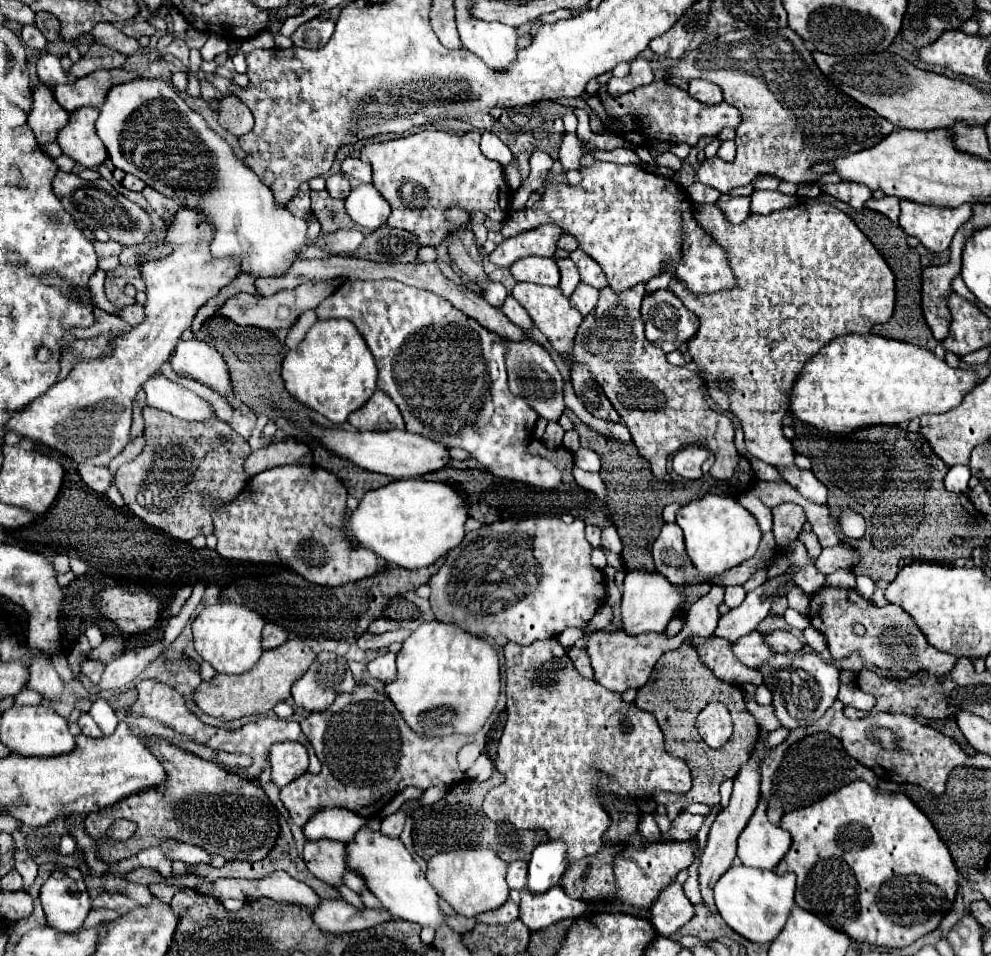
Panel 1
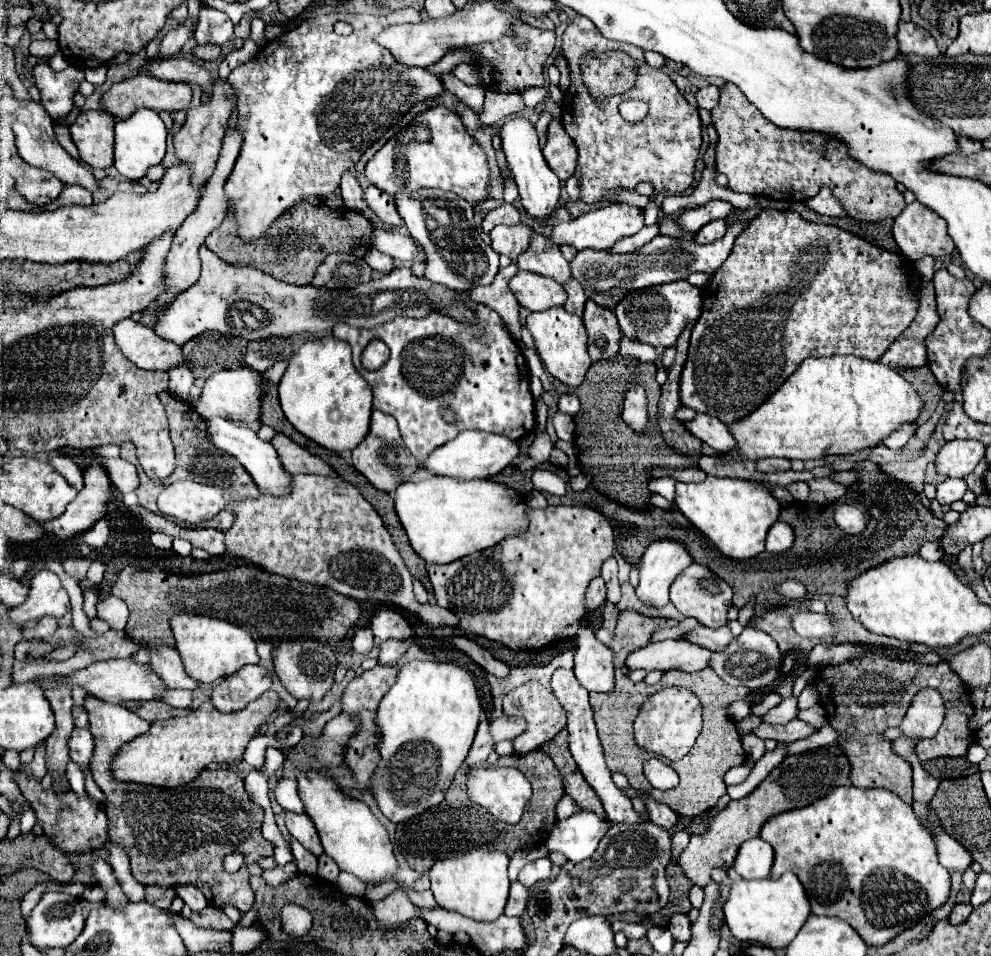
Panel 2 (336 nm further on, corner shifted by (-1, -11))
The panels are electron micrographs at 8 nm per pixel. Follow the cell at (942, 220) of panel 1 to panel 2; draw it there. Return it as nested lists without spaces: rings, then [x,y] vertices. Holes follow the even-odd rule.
[[[914,200],[894,220],[894,240],[902,254],[910,260],[922,256],[942,258],[954,252],[954,242],[946,232],[946,222],[922,202]]]

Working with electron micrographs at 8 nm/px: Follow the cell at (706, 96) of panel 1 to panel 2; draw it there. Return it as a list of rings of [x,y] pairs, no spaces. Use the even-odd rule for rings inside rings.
[[[706,86],[706,88],[700,88],[698,94],[696,94],[698,106],[700,106],[700,108],[706,108],[706,110],[712,110],[712,108],[718,104],[718,98],[720,98],[718,86]]]

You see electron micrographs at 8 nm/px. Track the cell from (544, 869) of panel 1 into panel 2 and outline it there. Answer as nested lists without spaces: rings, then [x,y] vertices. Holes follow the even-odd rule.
[[[580,810],[574,816],[556,822],[546,840],[546,848],[548,852],[560,852],[568,862],[578,864],[594,854],[608,828],[610,820],[602,820],[592,812]]]

